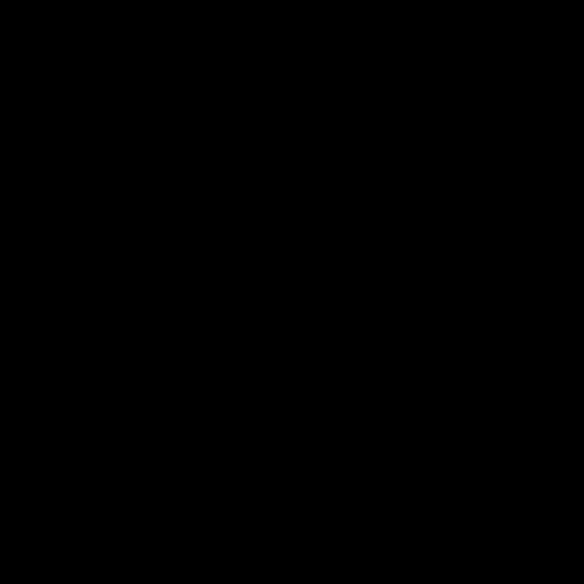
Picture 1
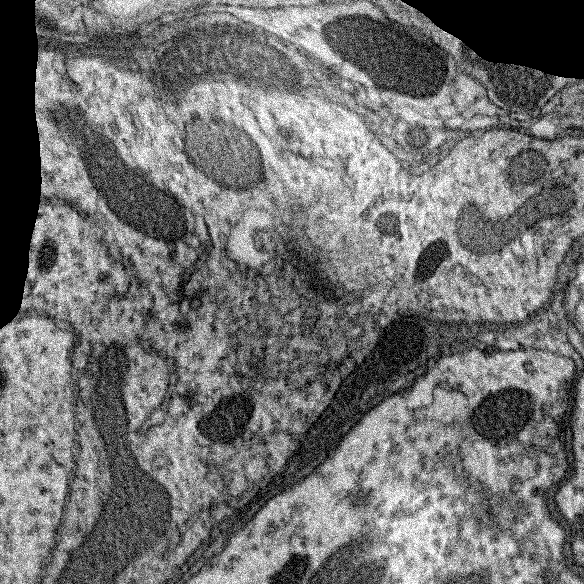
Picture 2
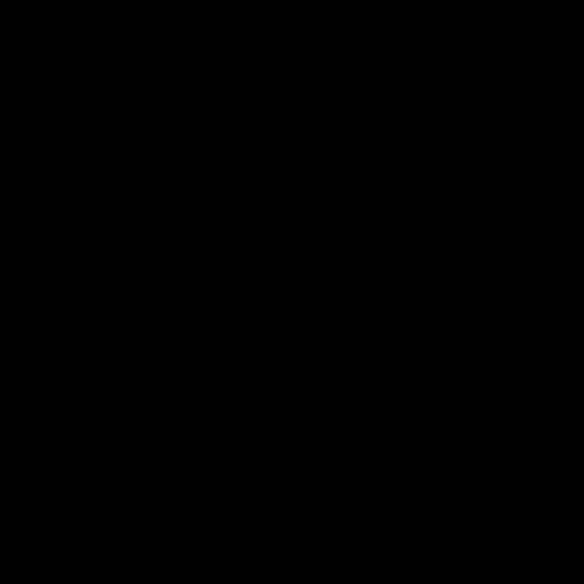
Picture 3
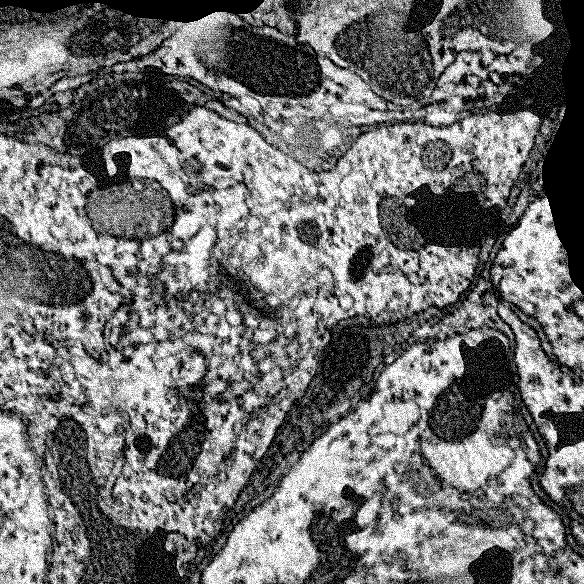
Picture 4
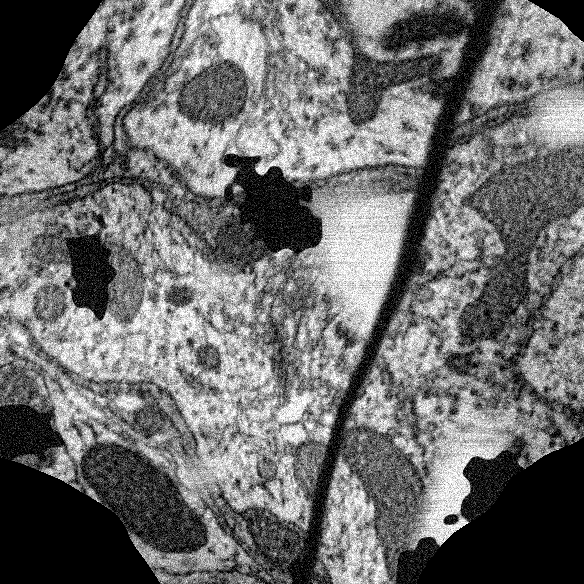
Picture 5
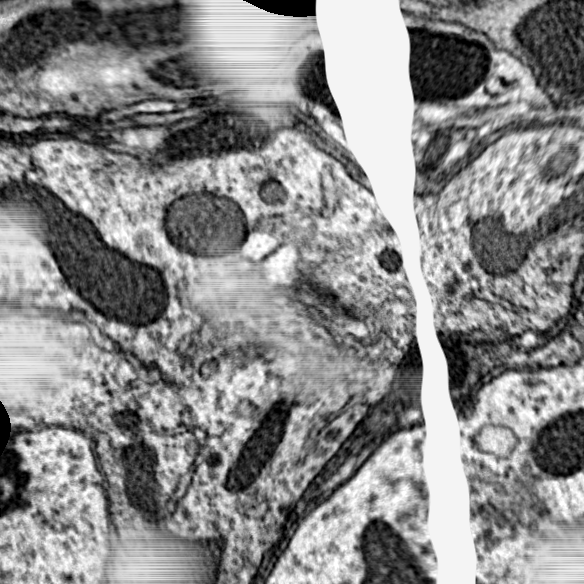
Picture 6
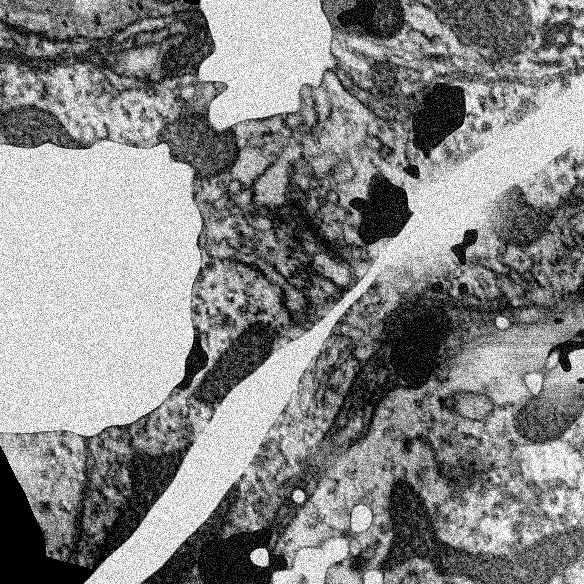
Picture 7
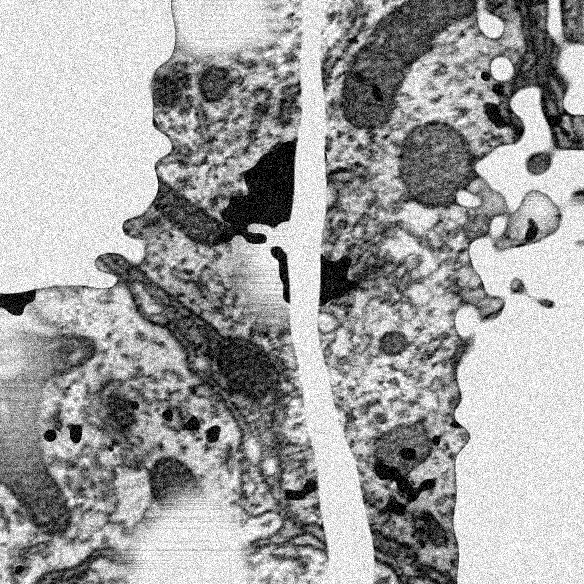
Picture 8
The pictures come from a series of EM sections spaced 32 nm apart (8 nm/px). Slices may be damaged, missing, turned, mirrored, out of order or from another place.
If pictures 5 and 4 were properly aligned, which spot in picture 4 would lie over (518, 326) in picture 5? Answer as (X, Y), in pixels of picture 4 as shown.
(44, 453)

